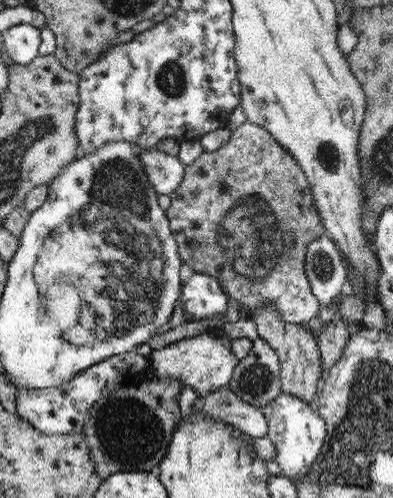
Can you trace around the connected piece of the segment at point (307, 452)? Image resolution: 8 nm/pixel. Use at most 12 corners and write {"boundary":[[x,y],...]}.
{"boundary":[[281,392],[261,408],[273,461],[291,481],[310,473],[327,438],[310,405]]}

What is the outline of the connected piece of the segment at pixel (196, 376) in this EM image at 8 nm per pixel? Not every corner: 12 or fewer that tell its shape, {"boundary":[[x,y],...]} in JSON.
{"boundary":[[223,327],[152,351],[156,374],[208,396],[240,362]]}

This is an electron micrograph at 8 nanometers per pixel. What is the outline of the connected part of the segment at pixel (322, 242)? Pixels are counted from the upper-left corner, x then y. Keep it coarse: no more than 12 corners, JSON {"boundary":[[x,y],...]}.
{"boundary":[[330,237],[308,244],[306,273],[319,304],[348,279]]}

